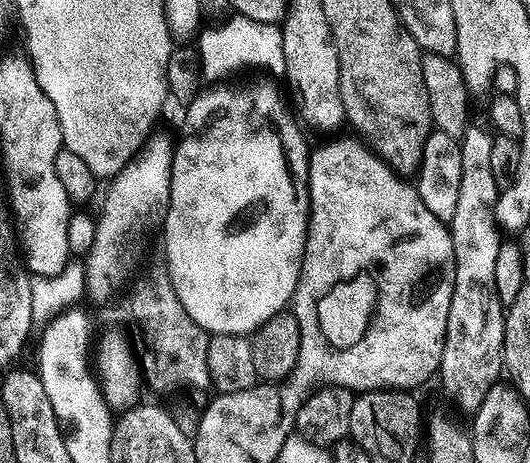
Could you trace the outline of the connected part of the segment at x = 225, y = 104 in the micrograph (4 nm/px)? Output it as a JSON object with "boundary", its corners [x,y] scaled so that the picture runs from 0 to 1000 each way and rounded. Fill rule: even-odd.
{"boundary":[[[385,192],[360,222],[349,231],[353,257],[345,263],[345,300],[336,300],[326,354],[323,356],[323,413],[315,460],[304,473],[308,486],[308,540],[315,546],[311,572],[326,605],[326,622],[334,631],[334,648],[357,674],[357,683],[392,724],[453,721],[472,726],[500,702],[511,687],[536,676],[545,654],[557,641],[557,624],[564,611],[564,590],[575,544],[579,516],[579,343],[583,315],[572,309],[568,292],[557,283],[557,272],[545,257],[526,263],[526,281],[511,266],[511,255],[526,255],[534,246],[530,231],[519,222],[511,203],[455,203],[447,194]]]}

